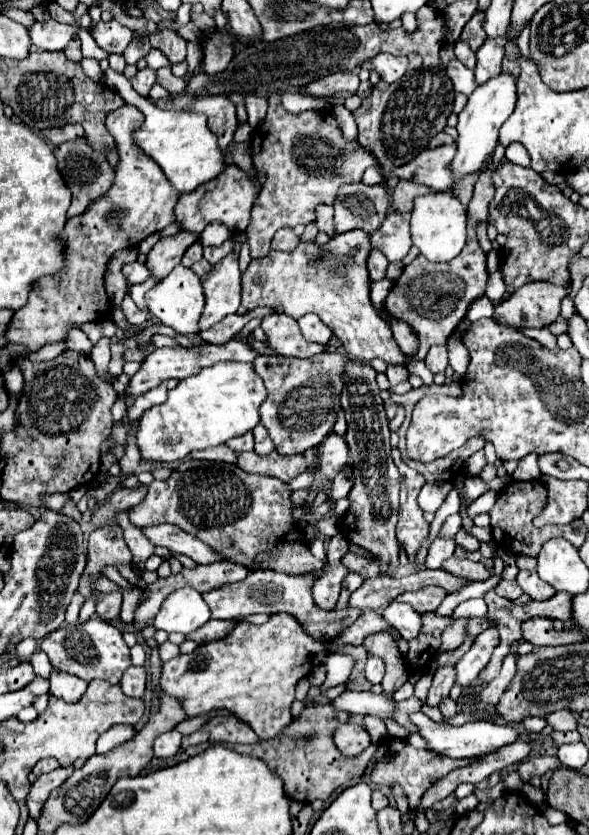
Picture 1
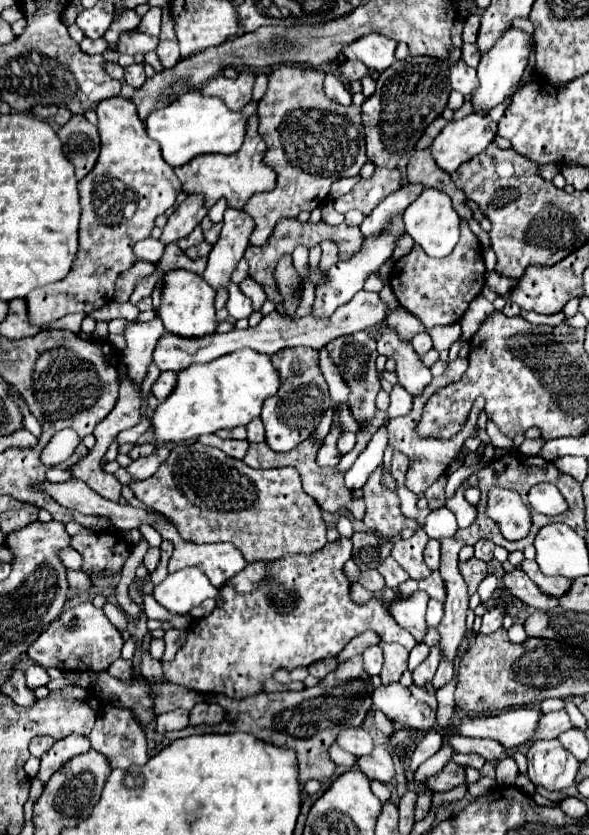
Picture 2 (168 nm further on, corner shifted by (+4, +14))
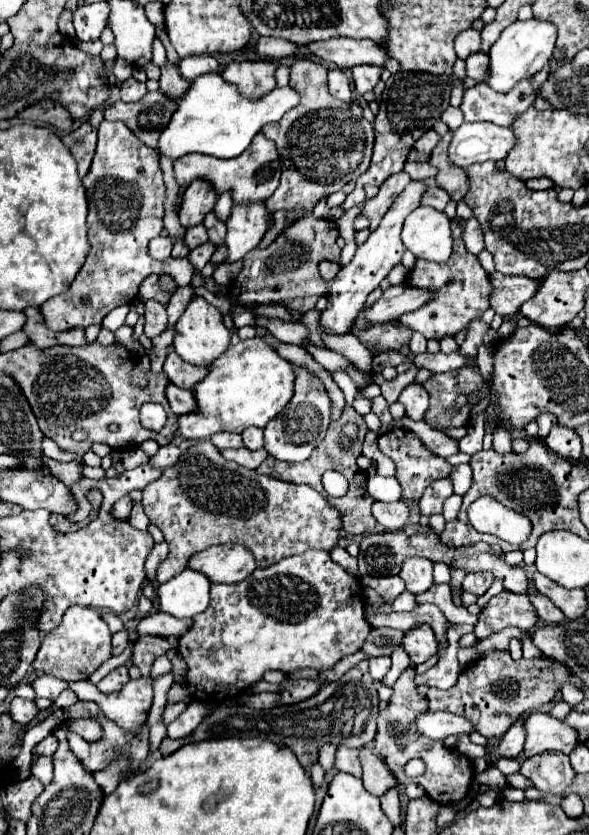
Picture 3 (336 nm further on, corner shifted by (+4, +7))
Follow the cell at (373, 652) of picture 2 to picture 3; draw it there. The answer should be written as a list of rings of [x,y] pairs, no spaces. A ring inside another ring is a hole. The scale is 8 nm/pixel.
[[[371,657],[369,659],[369,675],[373,681],[381,681],[391,669],[391,657]]]

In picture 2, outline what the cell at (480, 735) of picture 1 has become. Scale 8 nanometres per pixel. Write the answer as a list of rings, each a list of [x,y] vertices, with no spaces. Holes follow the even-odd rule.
[[[535,706],[511,708],[499,716],[461,718],[461,722],[455,724],[455,732],[471,738],[493,738],[505,748],[519,748],[535,736],[539,718],[541,710]]]

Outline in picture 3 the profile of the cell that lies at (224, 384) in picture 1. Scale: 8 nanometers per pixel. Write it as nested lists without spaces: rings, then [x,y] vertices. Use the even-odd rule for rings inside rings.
[[[253,337],[231,345],[209,369],[207,377],[193,387],[197,411],[179,415],[177,433],[189,441],[209,439],[213,433],[229,431],[241,433],[243,429],[255,425],[265,427],[291,399],[293,395],[293,367],[289,361],[281,359],[263,339]]]

